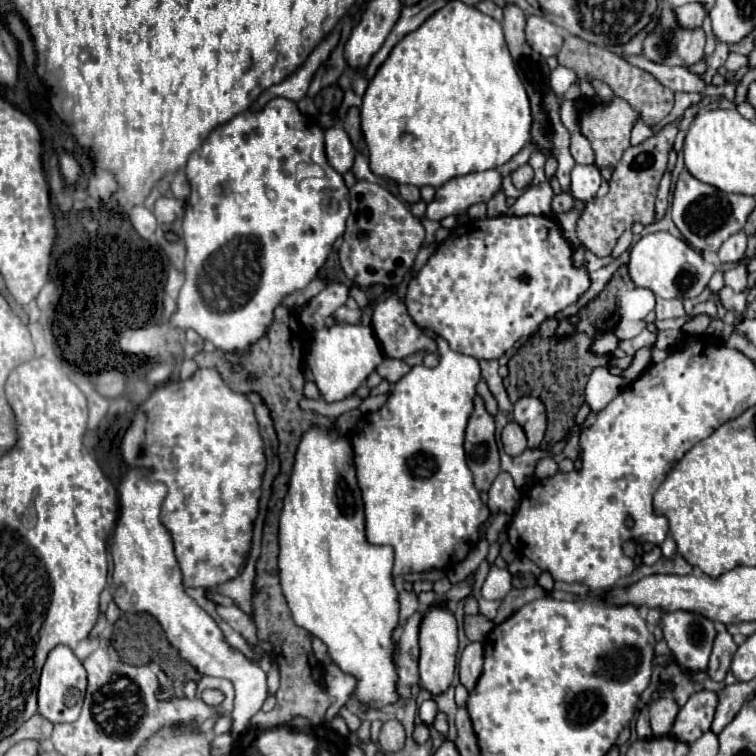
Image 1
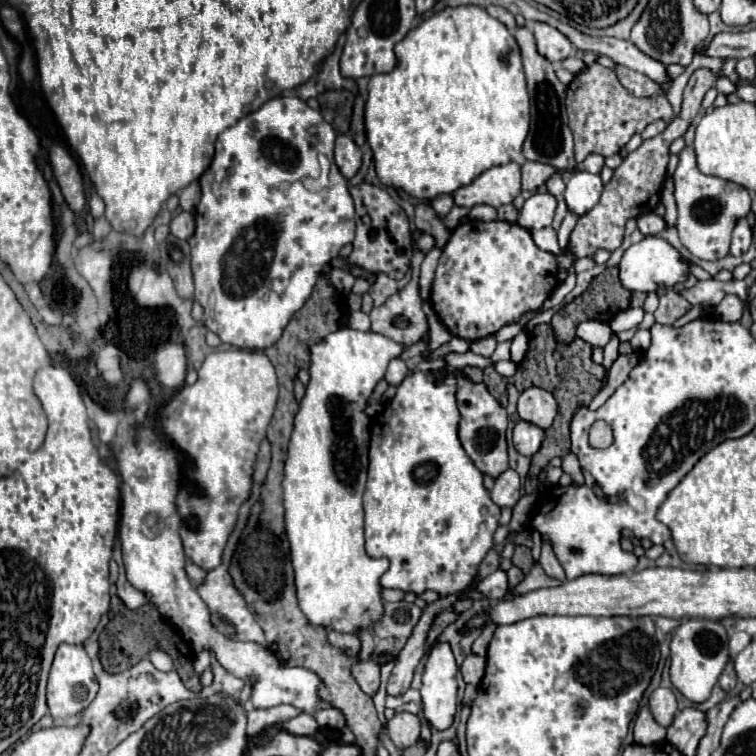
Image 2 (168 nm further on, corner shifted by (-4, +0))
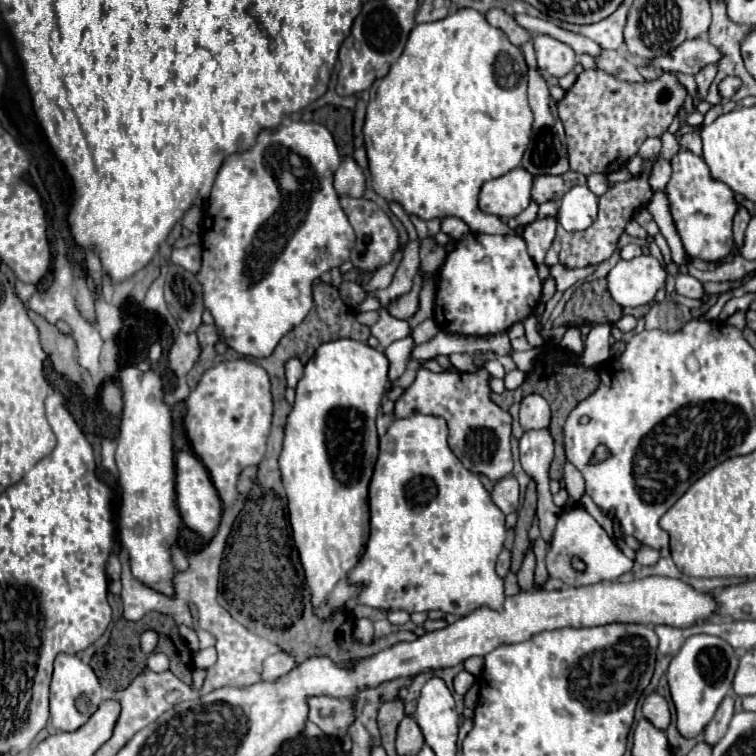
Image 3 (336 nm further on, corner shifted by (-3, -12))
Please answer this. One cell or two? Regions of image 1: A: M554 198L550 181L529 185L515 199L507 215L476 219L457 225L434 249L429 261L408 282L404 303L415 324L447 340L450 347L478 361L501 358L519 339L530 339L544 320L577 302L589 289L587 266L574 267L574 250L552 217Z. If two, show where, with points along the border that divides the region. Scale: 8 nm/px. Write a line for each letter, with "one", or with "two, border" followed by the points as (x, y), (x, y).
A: two, border (507, 215), (529, 214), (551, 215)

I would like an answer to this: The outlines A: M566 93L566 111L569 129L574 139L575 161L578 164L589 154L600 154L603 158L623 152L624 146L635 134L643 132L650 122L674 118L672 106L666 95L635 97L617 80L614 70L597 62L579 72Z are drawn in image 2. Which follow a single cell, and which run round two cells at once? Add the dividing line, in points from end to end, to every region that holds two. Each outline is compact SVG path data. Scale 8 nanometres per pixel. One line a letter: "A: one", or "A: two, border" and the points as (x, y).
A: one

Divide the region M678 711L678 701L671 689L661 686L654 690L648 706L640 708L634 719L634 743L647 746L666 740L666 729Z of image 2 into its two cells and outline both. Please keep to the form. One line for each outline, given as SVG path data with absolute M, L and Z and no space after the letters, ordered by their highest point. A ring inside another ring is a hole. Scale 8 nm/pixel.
M662 686L649 696L648 708L657 724L665 729L673 723L673 719L679 711L675 694L671 689Z
M648 706L640 708L634 722L634 743L647 746L666 740L666 729L657 724Z

